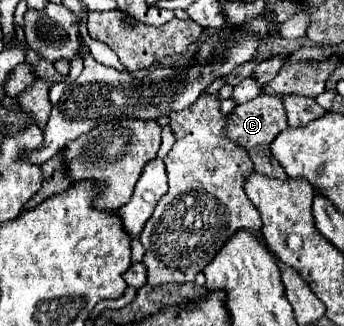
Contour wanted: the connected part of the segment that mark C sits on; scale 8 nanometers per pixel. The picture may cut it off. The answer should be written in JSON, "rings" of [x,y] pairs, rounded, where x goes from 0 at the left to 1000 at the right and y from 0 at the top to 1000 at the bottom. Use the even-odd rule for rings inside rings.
{"rings":[[[744,298],[709,322],[692,322],[674,334],[674,347],[657,353],[657,390],[651,390],[651,420],[663,420],[669,433],[703,445],[727,488],[738,494],[738,518],[744,531],[756,537],[773,537],[773,543],[797,543],[797,549],[814,549],[814,555],[831,555],[837,537],[831,525],[814,512],[814,500],[791,482],[785,469],[785,439],[802,426],[808,408],[820,408],[826,396],[837,390],[837,371],[831,371],[831,340],[826,340],[826,322],[820,322],[820,304],[814,298]]]}

